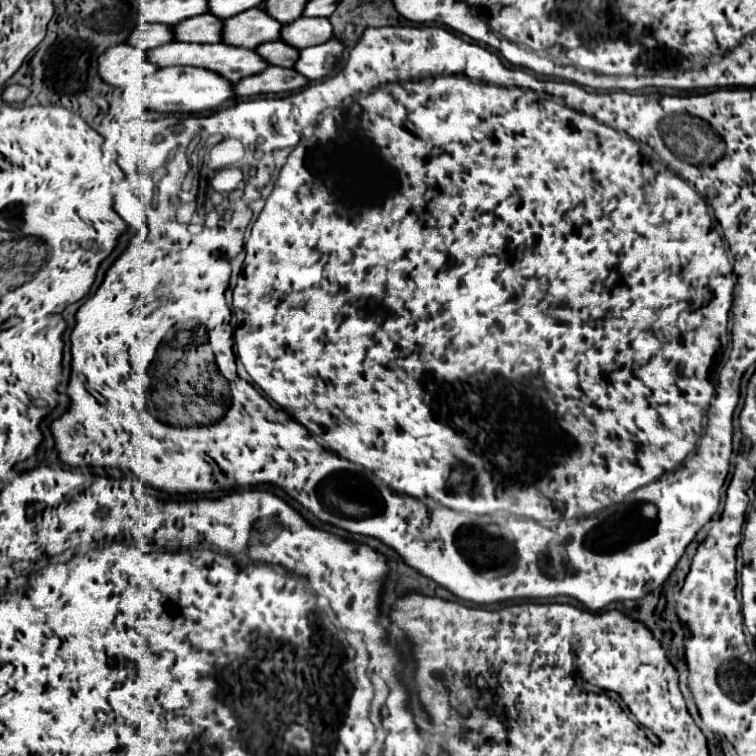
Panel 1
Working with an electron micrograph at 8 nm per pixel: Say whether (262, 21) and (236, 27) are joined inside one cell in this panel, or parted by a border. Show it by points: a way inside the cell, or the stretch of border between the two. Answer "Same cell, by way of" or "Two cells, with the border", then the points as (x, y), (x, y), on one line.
Same cell, by way of (249, 23)

